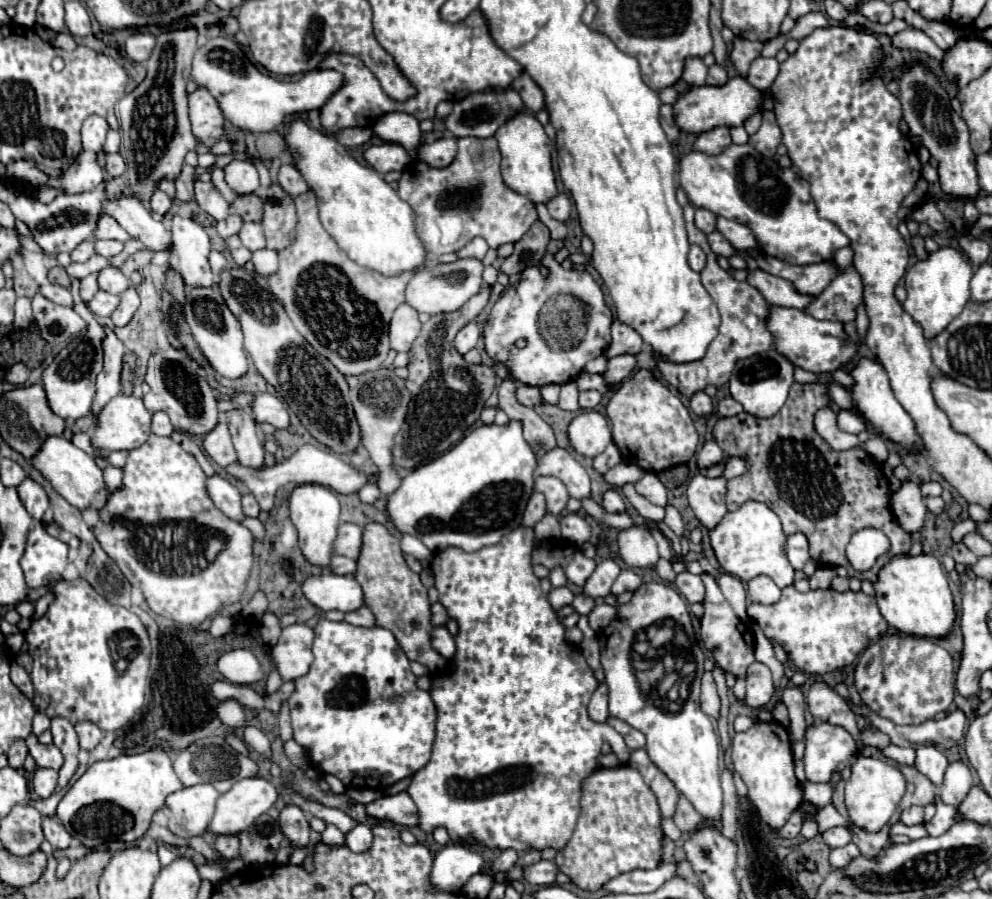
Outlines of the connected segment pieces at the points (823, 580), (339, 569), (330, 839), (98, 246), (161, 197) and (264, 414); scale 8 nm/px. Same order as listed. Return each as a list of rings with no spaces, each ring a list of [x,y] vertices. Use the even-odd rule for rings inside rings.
[[[818,567],[816,573],[812,577],[808,577],[810,581],[810,587],[816,589],[816,587],[828,587],[830,585],[830,579],[836,575],[836,569],[834,567]]]
[[[334,555],[328,569],[336,575],[352,575],[356,571],[356,561],[348,559],[348,557],[342,557],[342,555]]]
[[[328,825],[326,831],[322,833],[322,841],[324,843],[344,843],[344,833],[338,827]]]
[[[96,239],[94,241],[94,251],[102,257],[114,257],[122,251],[122,243],[120,241],[104,241],[104,239]]]
[[[156,189],[154,195],[152,195],[152,211],[160,213],[160,215],[166,215],[168,209],[170,209],[170,205],[172,205],[172,199],[164,191]]]
[[[270,393],[256,395],[252,411],[254,411],[254,419],[258,423],[270,423],[276,429],[286,429],[290,423],[288,409],[286,409],[284,401],[276,395],[270,395]]]

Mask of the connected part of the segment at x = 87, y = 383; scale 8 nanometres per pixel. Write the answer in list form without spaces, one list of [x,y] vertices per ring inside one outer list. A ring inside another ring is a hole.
[[[73,280],[71,293],[74,300],[74,311],[88,323],[88,331],[82,339],[78,339],[78,341],[70,343],[68,347],[64,347],[42,373],[42,385],[44,385],[44,391],[46,391],[48,405],[62,419],[80,419],[80,417],[88,415],[88,411],[92,407],[94,393],[96,393],[94,381],[96,381],[96,375],[100,373],[100,367],[102,367],[100,339],[104,337],[104,329],[96,321],[96,315],[92,315],[92,311],[88,311],[86,303],[80,299],[79,287],[80,281]]]

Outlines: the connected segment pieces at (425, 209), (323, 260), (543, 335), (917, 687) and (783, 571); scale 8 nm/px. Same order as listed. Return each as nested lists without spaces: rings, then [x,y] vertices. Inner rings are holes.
[[[480,137],[458,139],[458,155],[444,169],[428,167],[422,161],[412,161],[402,171],[402,177],[398,181],[398,195],[414,209],[416,231],[424,241],[426,249],[438,255],[440,255],[438,241],[430,243],[430,237],[424,237],[426,235],[424,221],[436,219],[446,209],[464,213],[464,225],[466,225],[464,235],[458,239],[456,247],[452,249],[464,247],[474,237],[482,237],[492,249],[498,249],[504,243],[516,243],[528,231],[528,227],[534,221],[538,221],[536,205],[504,185],[500,175],[500,151],[496,139],[480,139]]]
[[[312,191],[294,197],[294,203],[298,211],[296,241],[278,253],[280,267],[274,275],[266,277],[268,287],[284,305],[302,337],[320,355],[330,359],[342,375],[376,371],[390,351],[388,323],[394,309],[404,303],[404,287],[414,271],[386,277],[360,267],[344,255],[320,225],[316,195]]]
[[[550,253],[542,257],[540,265],[550,271],[548,279],[540,275],[536,265],[524,269],[520,281],[510,285],[494,303],[484,325],[484,349],[488,357],[502,363],[512,379],[534,387],[574,381],[588,359],[608,349],[612,327],[612,311],[588,271],[566,271]],[[560,297],[562,301],[556,303]],[[520,337],[528,341],[524,349],[514,345]]]
[[[884,635],[868,645],[854,671],[854,687],[862,703],[896,725],[920,725],[950,707],[954,699],[954,667],[950,653],[928,637]]]
[[[760,501],[742,503],[736,511],[728,511],[724,519],[714,529],[708,531],[708,535],[716,559],[726,573],[742,581],[750,581],[756,575],[768,575],[780,589],[792,585],[794,569],[788,563],[784,551],[786,535],[782,531],[778,515],[766,503]]]

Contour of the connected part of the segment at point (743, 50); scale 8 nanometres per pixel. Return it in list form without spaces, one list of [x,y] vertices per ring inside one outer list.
[[[736,37],[732,41],[732,51],[730,51],[730,61],[734,65],[734,69],[738,71],[740,77],[746,77],[748,75],[748,69],[750,69],[750,63],[760,57],[760,51],[762,51],[762,43],[756,43],[756,41],[746,41],[746,39],[740,39]]]

